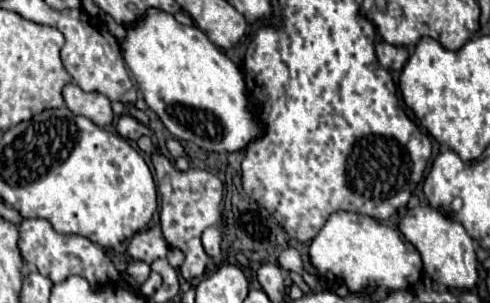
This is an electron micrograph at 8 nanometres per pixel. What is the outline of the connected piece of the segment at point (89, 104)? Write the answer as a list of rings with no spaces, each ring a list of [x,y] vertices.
[[[68,83],[62,91],[64,101],[68,105],[68,109],[74,115],[84,115],[88,119],[92,119],[96,125],[106,127],[112,123],[114,115],[112,115],[112,107],[110,107],[110,99],[102,93],[86,93],[82,91],[76,83]]]

